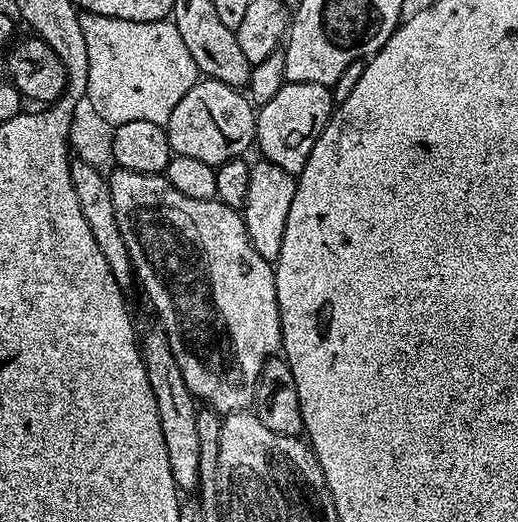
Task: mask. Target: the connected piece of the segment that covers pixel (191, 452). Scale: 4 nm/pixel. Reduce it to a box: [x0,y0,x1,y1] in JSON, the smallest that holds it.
[140,326,200,494]

